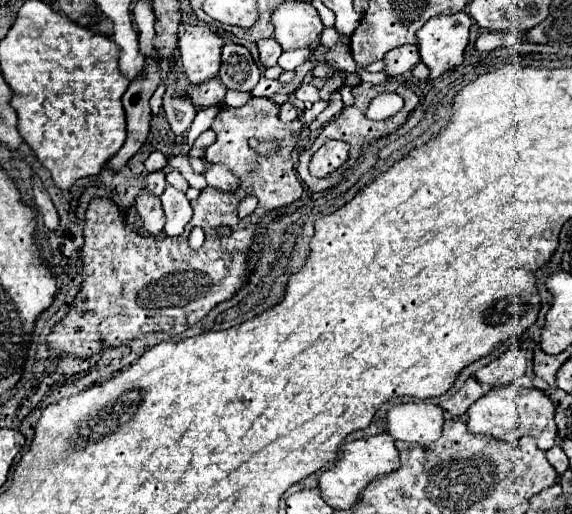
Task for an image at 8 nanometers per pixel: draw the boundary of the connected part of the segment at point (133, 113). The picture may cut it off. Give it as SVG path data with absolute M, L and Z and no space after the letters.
M154 57L148 59L146 73L148 73L148 77L136 79L122 97L122 103L126 109L126 141L124 141L122 149L116 155L112 155L110 161L106 163L112 173L120 173L124 169L124 165L128 163L128 159L140 151L140 147L144 145L144 141L148 137L150 119L152 119L148 101L150 101L156 85L162 79L160 61Z

